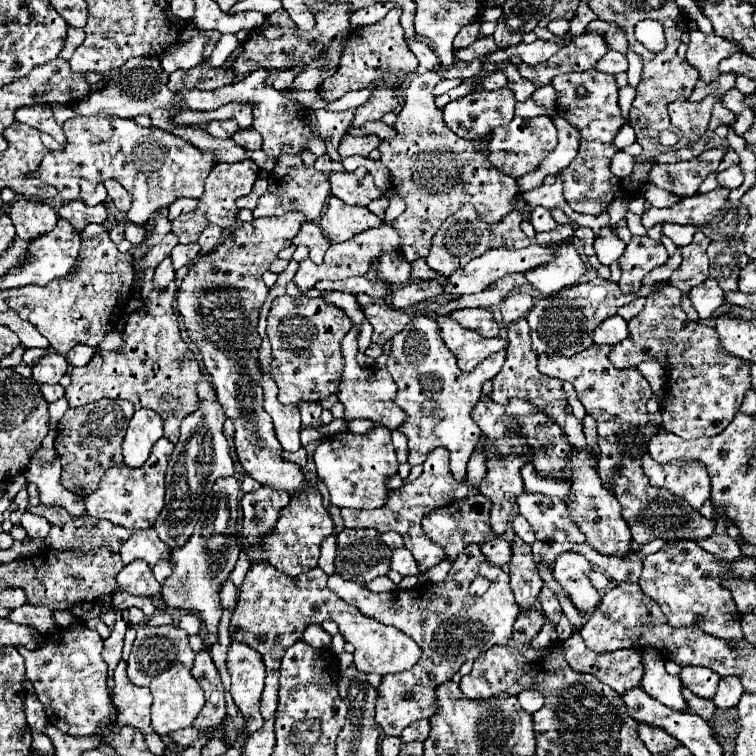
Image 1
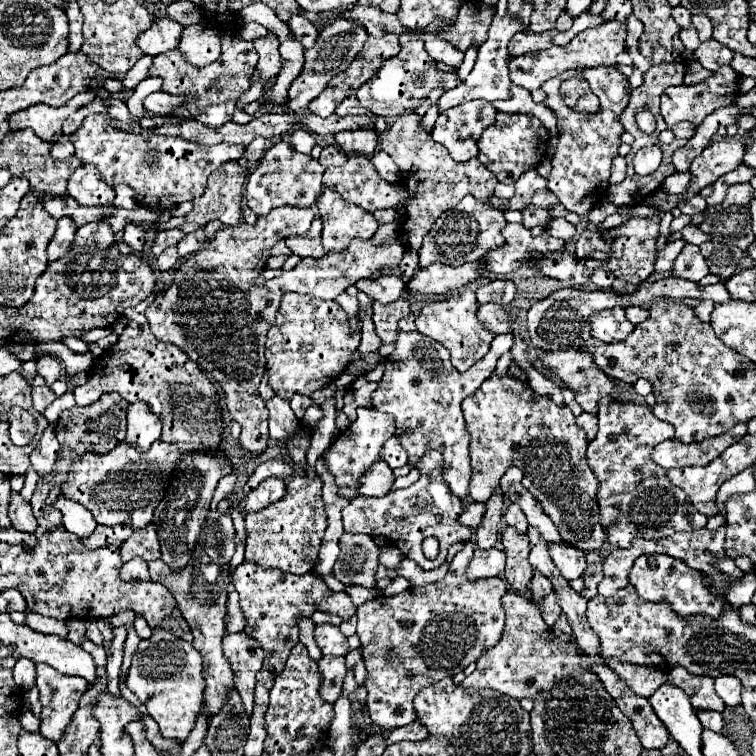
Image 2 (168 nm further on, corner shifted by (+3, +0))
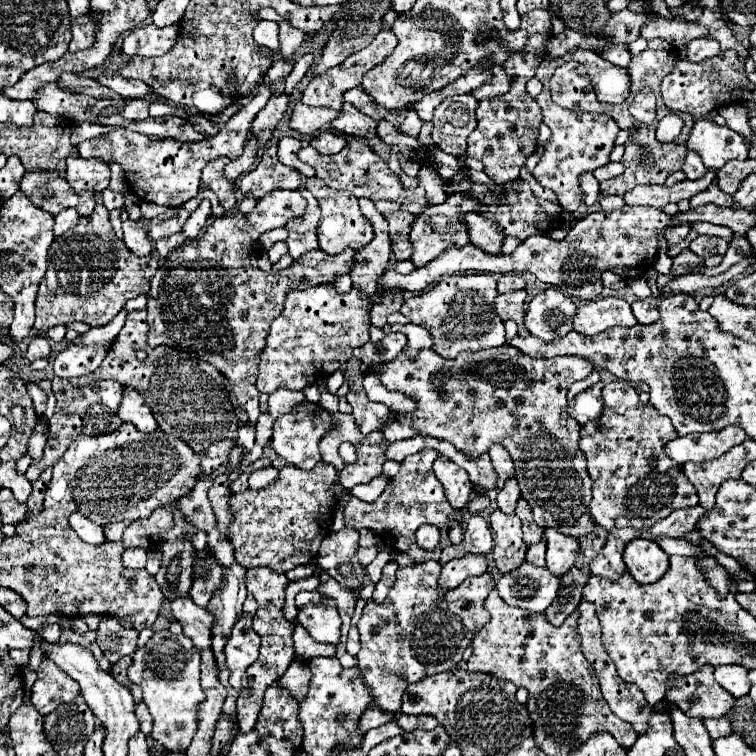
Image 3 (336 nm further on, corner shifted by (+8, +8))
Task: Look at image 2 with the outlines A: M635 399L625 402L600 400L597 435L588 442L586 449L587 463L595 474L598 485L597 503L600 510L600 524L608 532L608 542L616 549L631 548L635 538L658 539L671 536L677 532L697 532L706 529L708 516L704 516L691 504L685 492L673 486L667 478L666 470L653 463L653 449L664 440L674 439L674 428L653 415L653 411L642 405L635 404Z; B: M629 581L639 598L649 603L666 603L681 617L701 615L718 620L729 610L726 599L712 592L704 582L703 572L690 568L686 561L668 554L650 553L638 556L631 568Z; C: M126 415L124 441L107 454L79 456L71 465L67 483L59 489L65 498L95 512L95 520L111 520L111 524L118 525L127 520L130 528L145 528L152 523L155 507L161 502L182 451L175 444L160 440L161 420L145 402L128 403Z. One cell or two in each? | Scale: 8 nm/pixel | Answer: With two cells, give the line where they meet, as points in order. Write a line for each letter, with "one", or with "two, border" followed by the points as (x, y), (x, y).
A: one
B: one
C: two, border (124, 440), (128, 445), (133, 445), (141, 450), (145, 450), (157, 439), (159, 440)

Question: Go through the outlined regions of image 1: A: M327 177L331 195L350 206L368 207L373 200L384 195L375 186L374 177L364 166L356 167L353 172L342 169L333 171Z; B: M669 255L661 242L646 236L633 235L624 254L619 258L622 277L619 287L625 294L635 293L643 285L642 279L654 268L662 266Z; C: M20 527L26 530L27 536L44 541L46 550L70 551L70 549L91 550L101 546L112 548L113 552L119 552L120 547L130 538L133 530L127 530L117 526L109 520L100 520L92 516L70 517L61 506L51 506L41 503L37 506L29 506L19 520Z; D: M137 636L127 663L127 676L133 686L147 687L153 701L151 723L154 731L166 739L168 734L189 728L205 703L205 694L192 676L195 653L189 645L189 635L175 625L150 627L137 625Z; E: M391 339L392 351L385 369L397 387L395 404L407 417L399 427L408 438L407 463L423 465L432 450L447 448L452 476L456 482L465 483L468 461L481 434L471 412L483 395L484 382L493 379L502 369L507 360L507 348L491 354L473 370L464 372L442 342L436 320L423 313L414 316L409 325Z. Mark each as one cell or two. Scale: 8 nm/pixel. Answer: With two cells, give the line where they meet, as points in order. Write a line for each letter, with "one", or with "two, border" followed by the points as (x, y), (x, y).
A: one
B: one
C: two, border (27, 511), (41, 515), (49, 523), (50, 527), (43, 538), (44, 540)
D: one
E: one

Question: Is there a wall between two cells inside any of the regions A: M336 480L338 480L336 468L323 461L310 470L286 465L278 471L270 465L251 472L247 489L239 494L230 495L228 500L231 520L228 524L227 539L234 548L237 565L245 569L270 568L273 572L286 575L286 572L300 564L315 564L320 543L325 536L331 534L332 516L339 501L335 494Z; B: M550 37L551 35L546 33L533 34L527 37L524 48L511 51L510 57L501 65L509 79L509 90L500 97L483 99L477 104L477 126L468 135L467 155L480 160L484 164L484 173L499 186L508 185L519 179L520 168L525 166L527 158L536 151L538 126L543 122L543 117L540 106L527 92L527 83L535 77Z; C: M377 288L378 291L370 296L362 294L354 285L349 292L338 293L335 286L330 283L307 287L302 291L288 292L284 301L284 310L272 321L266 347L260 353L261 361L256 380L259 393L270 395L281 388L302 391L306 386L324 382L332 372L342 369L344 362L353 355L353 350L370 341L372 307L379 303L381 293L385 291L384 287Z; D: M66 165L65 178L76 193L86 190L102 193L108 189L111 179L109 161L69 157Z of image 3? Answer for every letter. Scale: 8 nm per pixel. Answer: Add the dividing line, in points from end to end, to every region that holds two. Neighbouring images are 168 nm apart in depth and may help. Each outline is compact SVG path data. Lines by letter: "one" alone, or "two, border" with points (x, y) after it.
A: two, border (278, 471), (276, 477), (265, 486), (256, 489), (248, 487)
B: one
C: one
D: one

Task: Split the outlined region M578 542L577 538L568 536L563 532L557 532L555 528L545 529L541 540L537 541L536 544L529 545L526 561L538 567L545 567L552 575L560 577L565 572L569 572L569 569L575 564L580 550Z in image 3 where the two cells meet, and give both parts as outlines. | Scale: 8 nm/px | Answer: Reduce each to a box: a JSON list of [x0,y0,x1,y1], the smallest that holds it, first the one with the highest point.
[[544,528,579,577],[526,535,547,567]]

